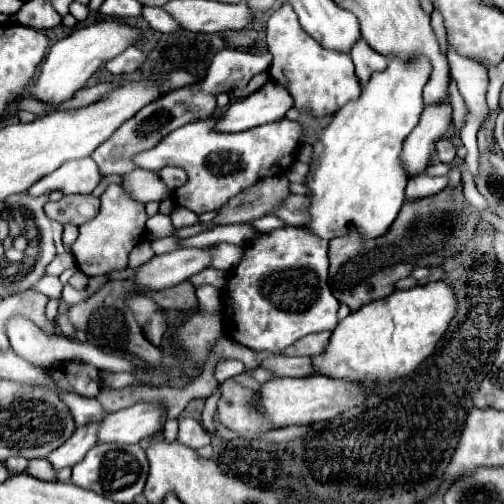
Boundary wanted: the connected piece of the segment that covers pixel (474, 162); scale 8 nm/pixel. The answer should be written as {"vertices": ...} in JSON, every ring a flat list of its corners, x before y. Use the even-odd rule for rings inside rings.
{"vertices":[[450,44,446,48,446,58,450,62,452,70,452,80,458,86,458,92,462,94,466,102,466,122,460,130,460,140,466,146,466,164,472,174,478,174,478,146,476,146,476,132,478,126,482,124,482,118,488,114,486,106,486,86,488,86,488,76,486,70,476,64,474,60,460,56]]}

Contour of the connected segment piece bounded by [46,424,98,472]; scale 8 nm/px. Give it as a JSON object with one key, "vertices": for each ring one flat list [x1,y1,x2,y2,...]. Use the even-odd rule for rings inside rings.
{"vertices":[[90,424,90,426,82,426,76,428,76,432,52,454,48,454,48,462,52,464,52,468,58,472,66,466,74,466,78,464,84,454,96,444,96,432,98,432,98,424]]}

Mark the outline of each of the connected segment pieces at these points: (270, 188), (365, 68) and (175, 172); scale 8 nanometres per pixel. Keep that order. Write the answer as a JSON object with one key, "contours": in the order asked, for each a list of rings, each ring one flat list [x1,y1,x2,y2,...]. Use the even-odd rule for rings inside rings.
{"contours":[[[268,176,232,198,218,216,208,224,236,224,236,222,250,222,254,218,270,214,270,210,288,194,288,178,286,176]],[[364,40,356,42,354,50,350,50,350,56,352,56,352,62,356,66,356,76,358,76,362,88,368,84,372,72,384,70,388,66,388,58,370,50,370,46,366,46]],[[166,166,166,168,162,168,162,170,160,170,160,174,162,174,164,182,170,186,170,190,172,190,172,192,174,192,176,188,184,186,184,184,186,184,186,180,188,180,186,172,184,172,182,168,176,168,176,166]]]}

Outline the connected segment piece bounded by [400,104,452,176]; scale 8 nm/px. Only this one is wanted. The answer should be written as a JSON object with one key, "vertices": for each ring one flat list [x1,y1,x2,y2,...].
{"vertices":[[450,104,428,106,422,112,418,126,406,138,400,156,408,176,418,176,426,170,428,160,434,152,434,142,448,132,450,116,452,116]]}

